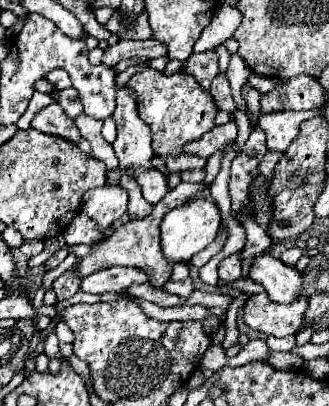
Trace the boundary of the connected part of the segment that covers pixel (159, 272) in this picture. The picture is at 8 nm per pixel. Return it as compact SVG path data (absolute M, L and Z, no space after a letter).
M180 183L178 187L174 187L172 191L166 193L166 197L162 201L158 201L152 209L152 213L144 219L134 219L122 227L118 227L110 237L106 237L102 243L96 243L92 245L92 253L84 259L78 259L76 267L78 267L78 273L82 277L94 273L94 271L100 271L100 269L106 269L106 267L136 267L136 269L142 269L146 275L148 275L148 283L154 287L154 289L164 289L164 285L170 281L170 275L172 275L172 265L174 261L166 259L164 253L162 253L162 247L160 246L160 223L162 223L162 217L174 209L176 205L182 205L186 203L188 199L196 197L198 191L202 191L206 185L194 185L194 183Z

